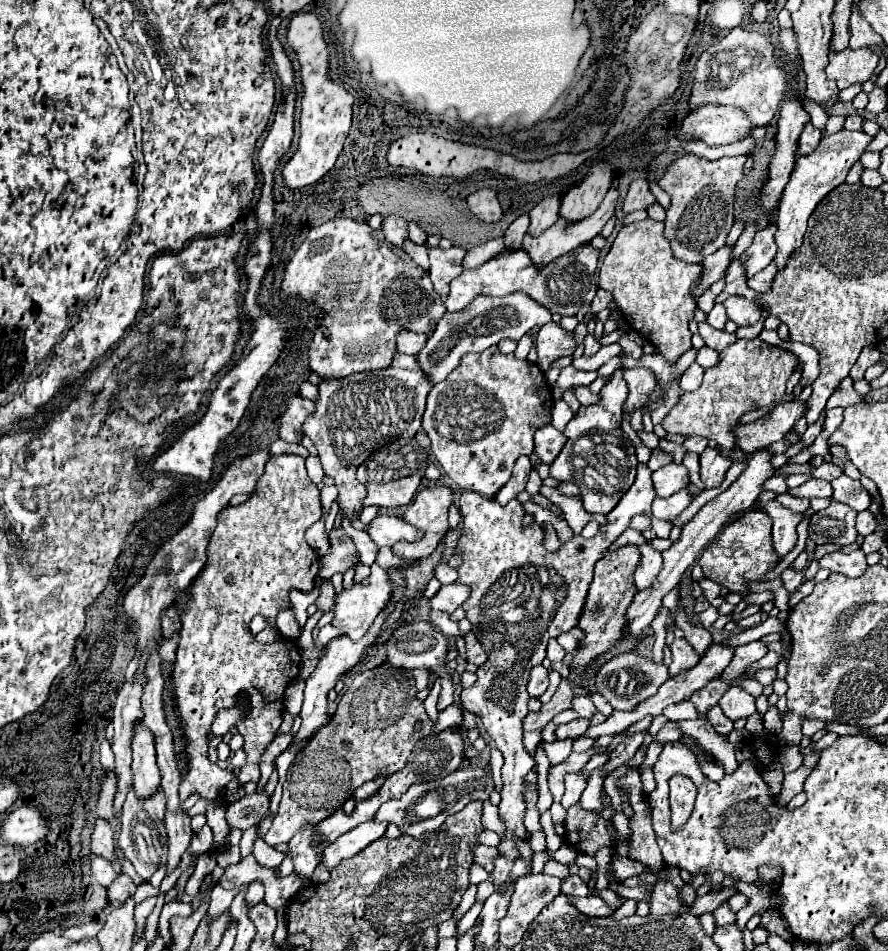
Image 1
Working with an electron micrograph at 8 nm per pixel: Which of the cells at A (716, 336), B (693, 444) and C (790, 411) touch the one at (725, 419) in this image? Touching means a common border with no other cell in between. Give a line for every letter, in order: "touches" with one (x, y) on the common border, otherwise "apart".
A: touches (728, 345)
B: touches (699, 436)
C: touches (732, 434)

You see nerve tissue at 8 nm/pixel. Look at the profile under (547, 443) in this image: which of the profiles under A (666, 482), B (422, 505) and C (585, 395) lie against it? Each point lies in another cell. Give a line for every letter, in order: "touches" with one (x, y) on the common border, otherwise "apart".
A: apart
B: apart
C: apart

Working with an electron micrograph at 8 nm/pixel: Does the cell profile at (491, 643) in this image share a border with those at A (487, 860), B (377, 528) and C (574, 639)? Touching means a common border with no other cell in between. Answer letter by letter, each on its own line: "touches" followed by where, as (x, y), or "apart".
A: touches (495, 859)
B: apart
C: touches (567, 631)

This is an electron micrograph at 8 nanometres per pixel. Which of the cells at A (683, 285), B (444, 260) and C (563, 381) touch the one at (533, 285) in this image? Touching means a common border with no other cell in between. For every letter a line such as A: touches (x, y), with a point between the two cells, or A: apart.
A: touches (597, 279)
B: touches (452, 280)
C: apart

